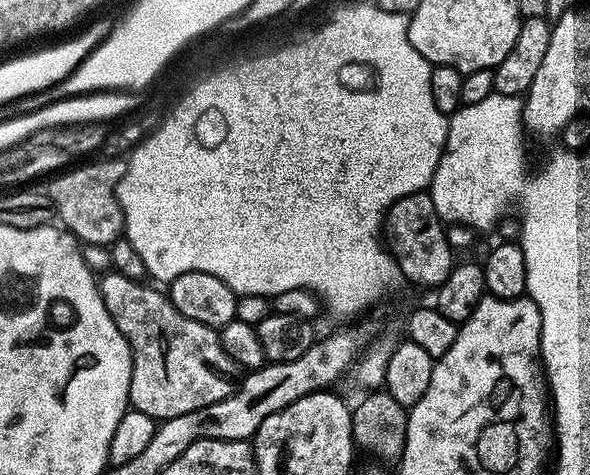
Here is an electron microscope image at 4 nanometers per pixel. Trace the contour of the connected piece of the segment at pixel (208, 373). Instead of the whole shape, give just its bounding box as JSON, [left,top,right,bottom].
[98,271,238,422]

